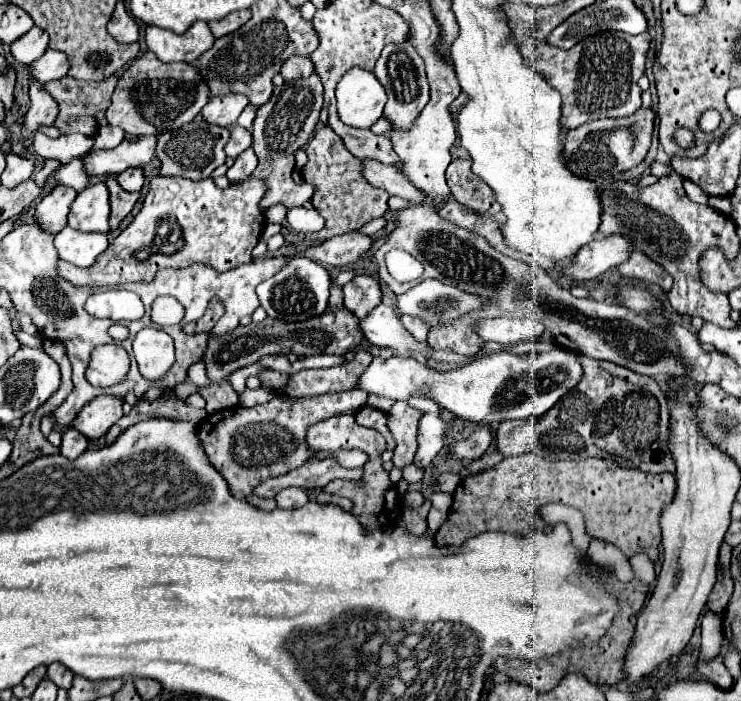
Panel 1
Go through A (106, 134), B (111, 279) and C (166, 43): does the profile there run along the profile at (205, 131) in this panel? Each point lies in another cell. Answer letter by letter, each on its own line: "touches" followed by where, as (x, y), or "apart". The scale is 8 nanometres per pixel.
A: apart
B: touches (182, 176)
C: apart

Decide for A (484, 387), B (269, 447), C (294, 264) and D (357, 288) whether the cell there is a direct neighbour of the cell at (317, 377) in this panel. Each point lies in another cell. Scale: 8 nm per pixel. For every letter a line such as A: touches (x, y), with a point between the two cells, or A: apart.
A: touches (362, 372)
B: touches (318, 394)
C: apart
D: apart

